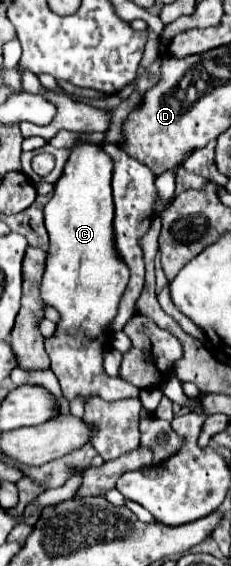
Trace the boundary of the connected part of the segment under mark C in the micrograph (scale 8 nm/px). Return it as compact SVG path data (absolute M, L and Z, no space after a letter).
M76 143L70 149L68 161L64 165L64 173L54 185L54 195L44 207L44 221L46 231L50 235L50 251L46 261L46 273L42 277L42 299L58 309L60 323L56 325L56 333L46 339L46 353L52 361L52 371L56 373L62 393L68 401L74 397L82 397L84 401L90 395L98 395L106 401L118 401L118 399L138 399L138 389L126 381L112 379L106 375L102 367L104 359L104 345L108 343L106 331L110 321L116 317L118 301L128 285L128 267L120 261L116 247L114 247L114 203L112 203L112 161L110 155L104 153L100 145L94 143Z

